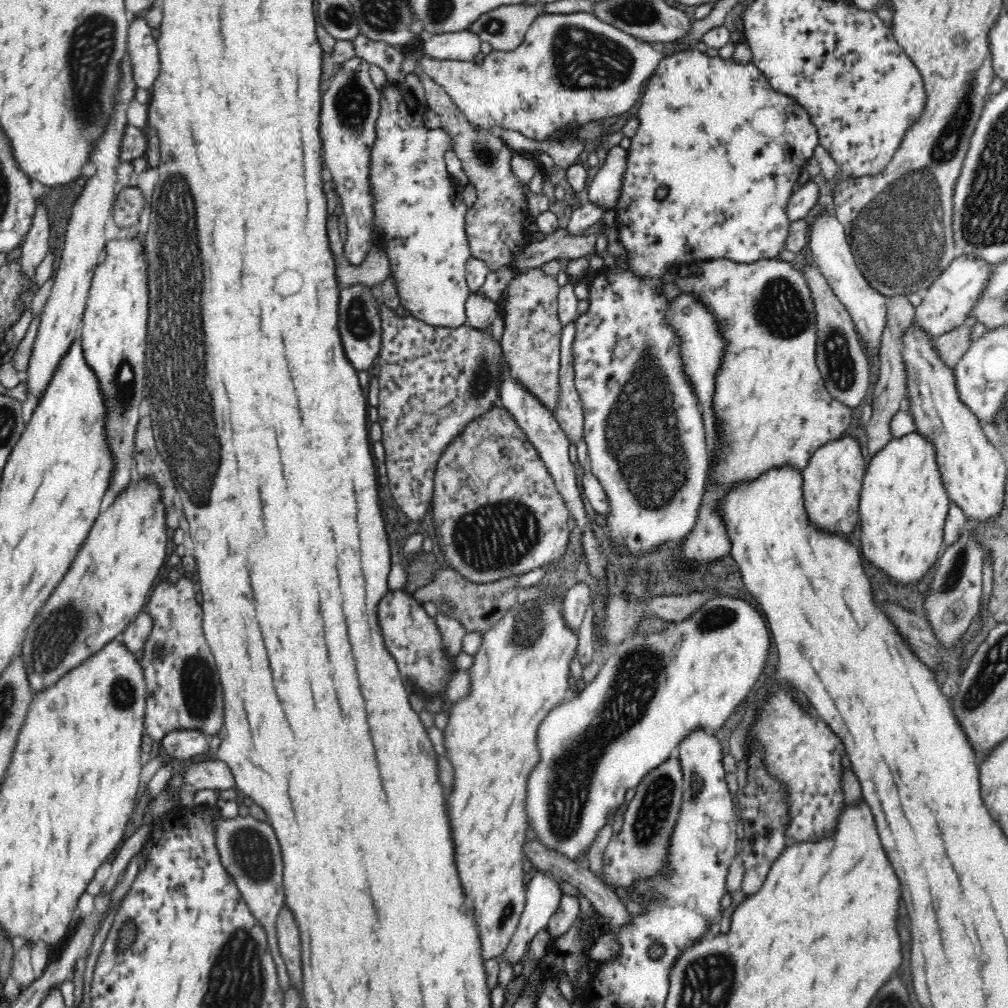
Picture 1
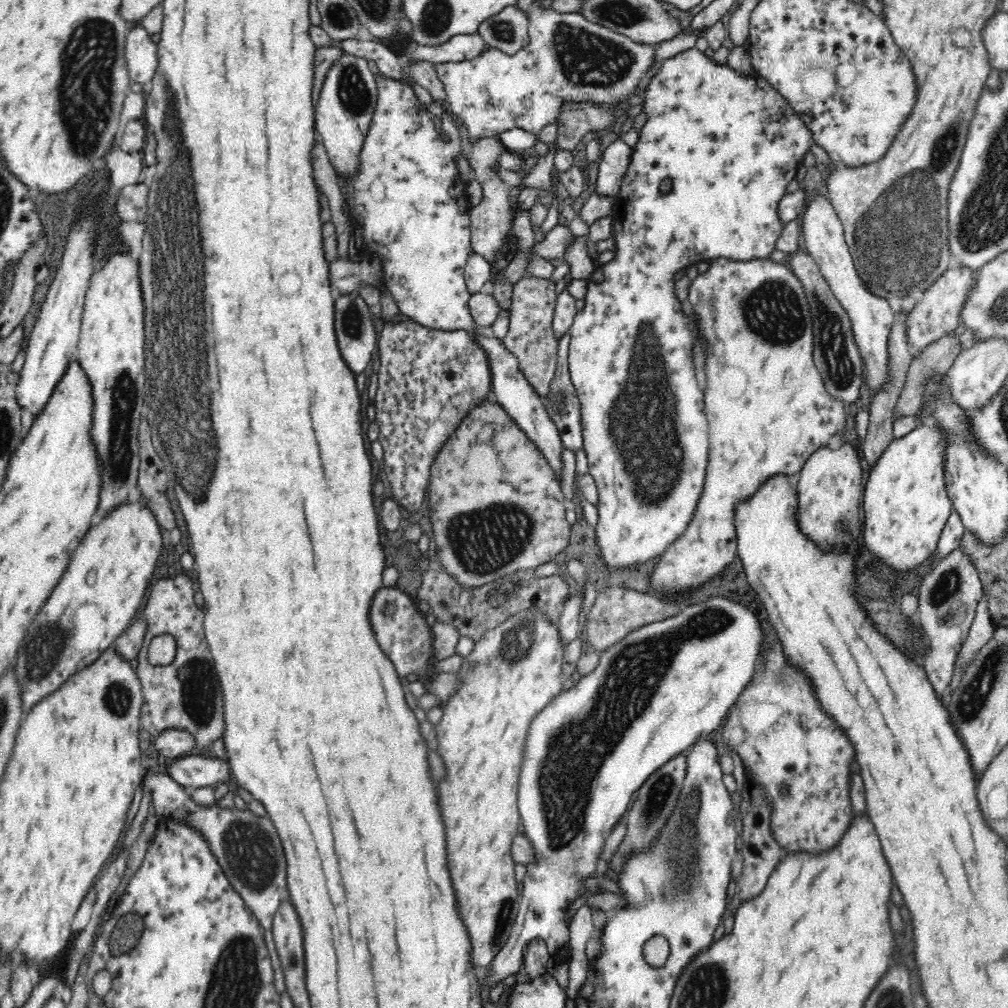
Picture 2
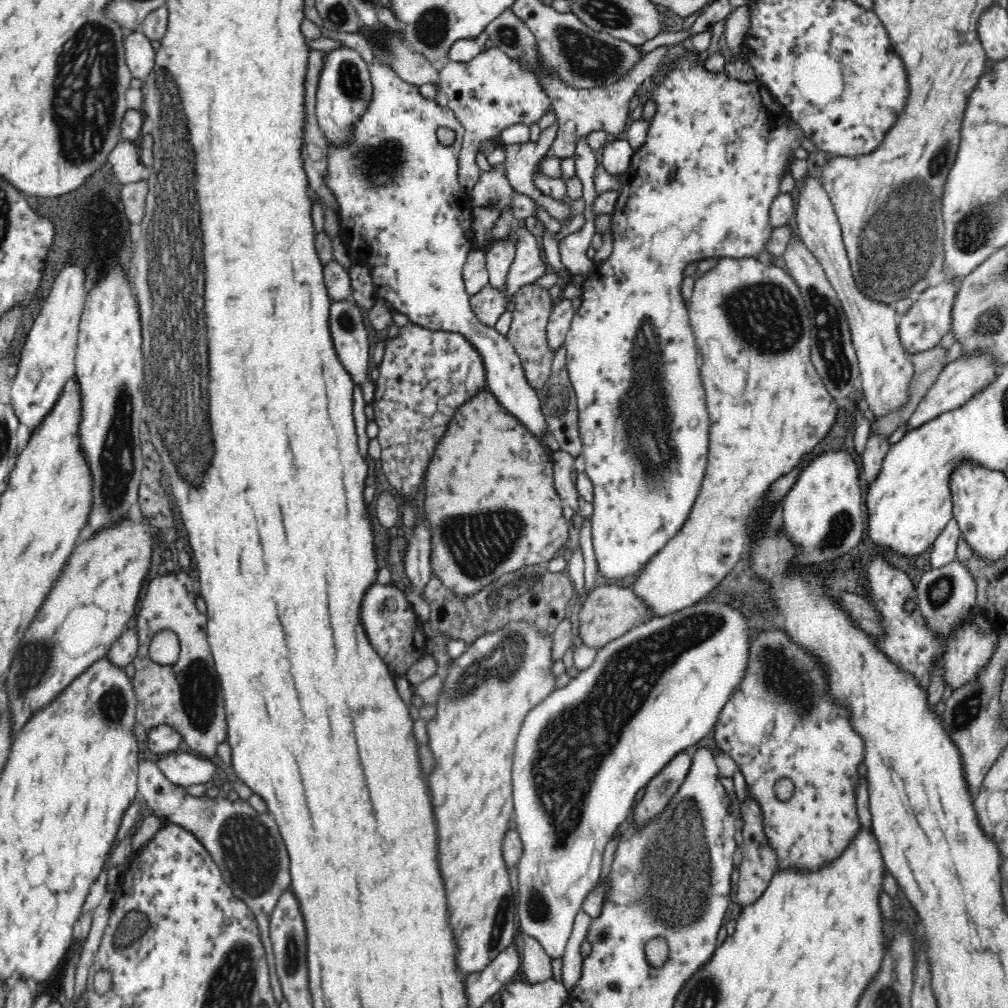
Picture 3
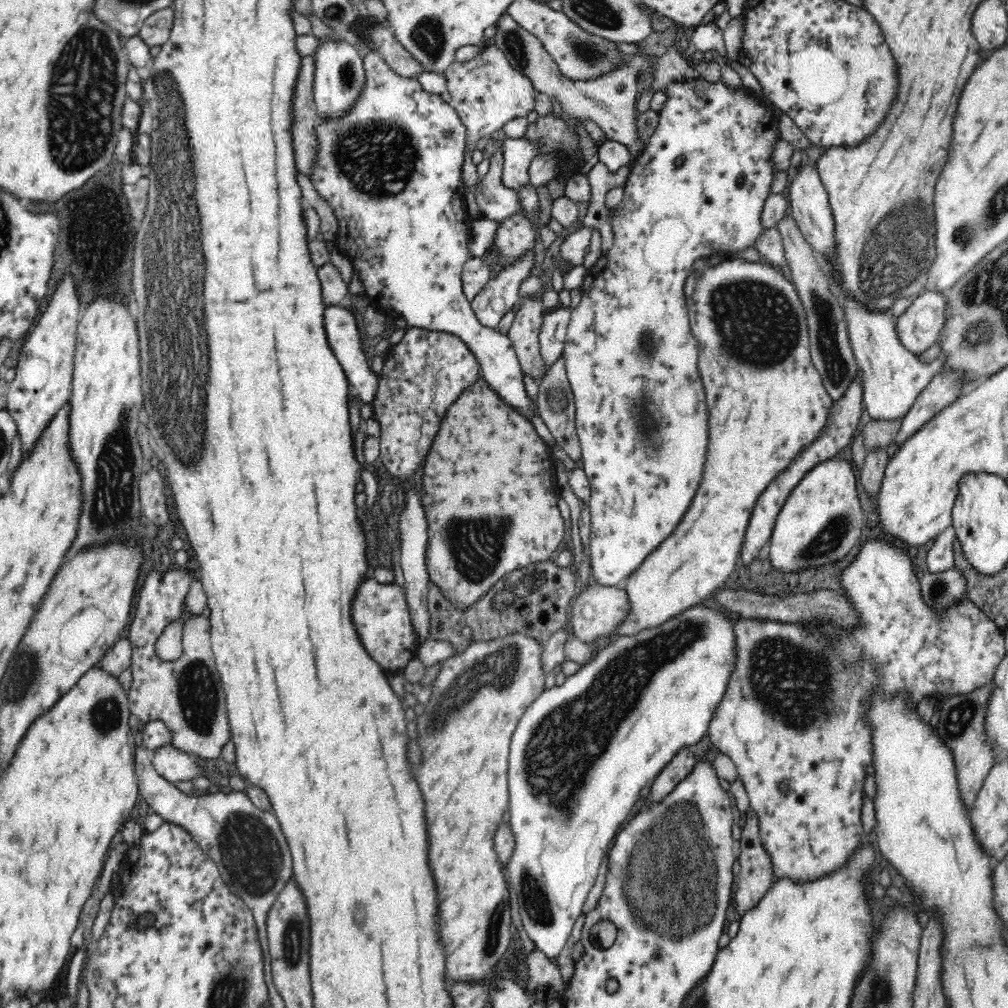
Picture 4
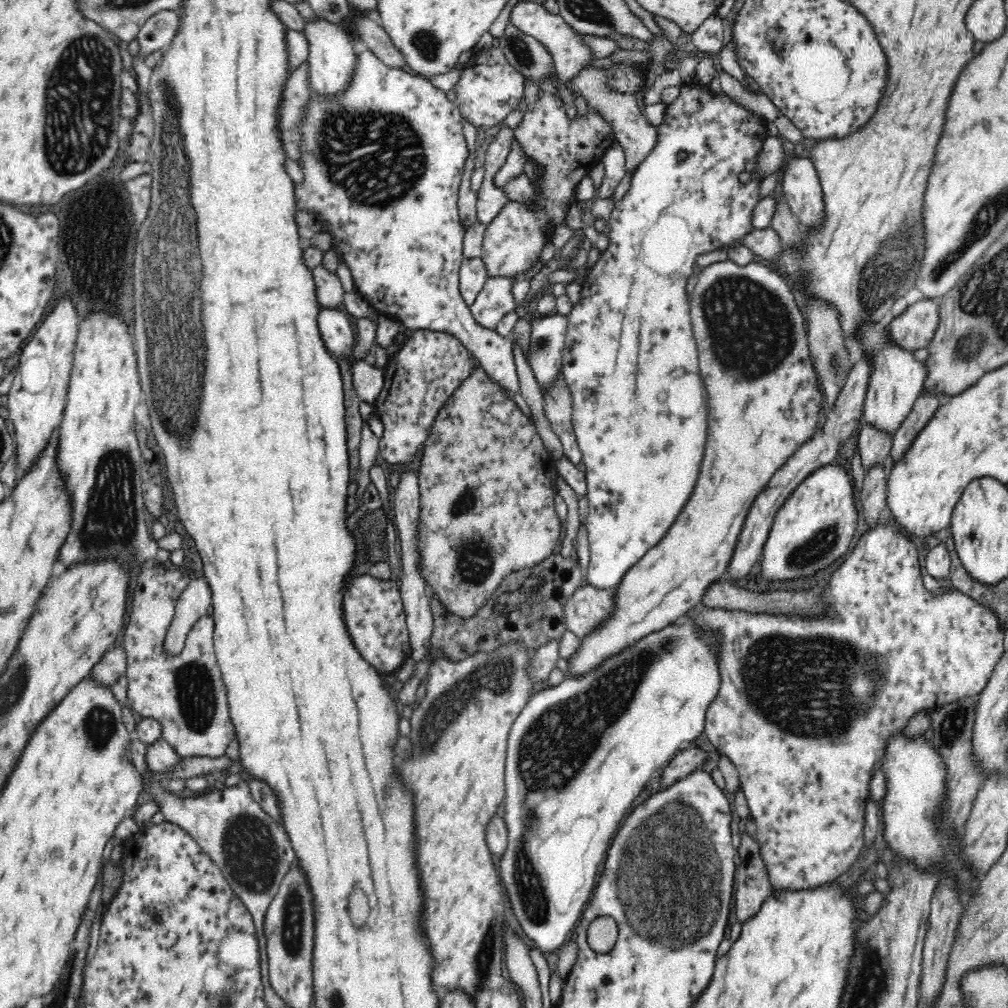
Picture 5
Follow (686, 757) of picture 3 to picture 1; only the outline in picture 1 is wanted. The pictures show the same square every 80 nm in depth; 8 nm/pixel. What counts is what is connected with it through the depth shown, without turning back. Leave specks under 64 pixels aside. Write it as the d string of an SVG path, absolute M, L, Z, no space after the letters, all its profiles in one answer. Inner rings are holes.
M677 755L670 757L657 769L650 771L636 788L636 794L624 812L624 824L619 834L612 835L604 852L604 873L601 881L612 888L628 888L638 878L650 878L664 868L664 856L668 838L679 816L680 800L683 794L683 772Z

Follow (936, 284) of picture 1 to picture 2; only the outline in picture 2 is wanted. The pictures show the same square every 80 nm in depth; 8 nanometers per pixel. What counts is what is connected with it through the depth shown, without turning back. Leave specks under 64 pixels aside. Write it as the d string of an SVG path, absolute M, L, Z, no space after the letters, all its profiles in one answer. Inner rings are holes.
M952 265L942 273L940 278L935 279L927 287L922 294L922 298L918 299L913 309L906 314L907 318L904 322L904 331L906 332L908 344L912 345L916 350L921 351L929 344L953 332L959 325L959 312L962 310L962 304L964 304L966 296L968 296L968 290L974 284L974 272L975 270L966 269L966 267Z

